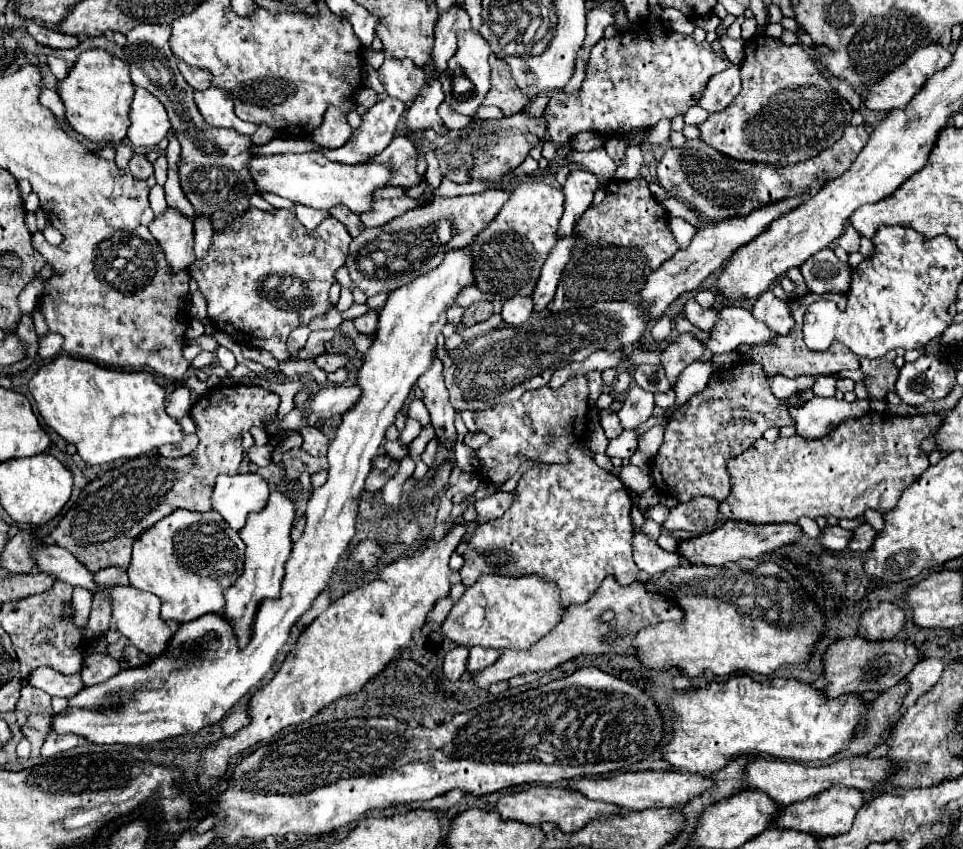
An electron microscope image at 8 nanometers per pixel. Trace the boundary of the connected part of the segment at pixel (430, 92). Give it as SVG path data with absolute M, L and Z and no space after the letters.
M431 78L419 96L413 100L411 108L407 110L407 132L409 134L419 134L427 128L435 130L439 136L445 136L449 130L443 126L443 120L437 114L439 104L445 100L443 86L437 78Z

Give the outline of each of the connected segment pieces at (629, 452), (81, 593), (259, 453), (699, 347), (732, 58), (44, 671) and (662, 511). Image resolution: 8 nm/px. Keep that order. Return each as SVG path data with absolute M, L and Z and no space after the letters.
M625 430L621 432L621 436L609 440L609 446L607 446L609 458L617 456L621 460L629 460L635 452L637 452L637 432L635 430Z
M74 587L72 593L72 604L75 608L74 622L78 627L85 627L91 612L93 596L90 591Z
M265 444L261 448L249 448L249 460L261 468L265 468L271 462L271 454L273 454L273 450L269 444Z
M693 334L673 336L671 344L667 344L661 354L661 366L665 368L671 384L677 382L677 378L685 370L685 366L695 362L703 354L703 348L705 346Z
M726 34L721 36L720 40L722 47L725 48L727 60L737 66L743 60L745 41L742 38L737 40L731 39Z
M47 666L35 668L25 678L25 682L33 688L45 690L49 696L61 696L61 698L71 698L83 688L81 676L65 676L65 674L61 674L57 670L51 670Z
M657 504L657 506L649 508L647 516L649 516L649 518L653 518L657 524L663 524L663 522L667 520L667 516L669 516L669 508L667 508L667 506L663 506L663 504Z

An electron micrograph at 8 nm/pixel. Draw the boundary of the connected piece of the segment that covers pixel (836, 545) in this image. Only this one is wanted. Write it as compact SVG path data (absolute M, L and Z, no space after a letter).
M825 526L821 530L821 534L817 536L817 540L823 544L823 548L831 550L831 552L845 550L849 538L851 538L851 532L841 528L841 526Z

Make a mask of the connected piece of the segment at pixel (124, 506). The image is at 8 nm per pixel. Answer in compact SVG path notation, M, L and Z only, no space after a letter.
M215 386L201 396L189 416L197 426L197 448L181 458L139 456L123 462L101 478L89 482L59 526L51 532L51 540L67 548L87 570L117 566L127 568L131 560L131 544L139 534L153 524L183 508L191 512L211 510L211 488L215 476L237 474L243 458L241 432L253 426L261 428L267 418L273 418L279 408L279 396L259 386Z

